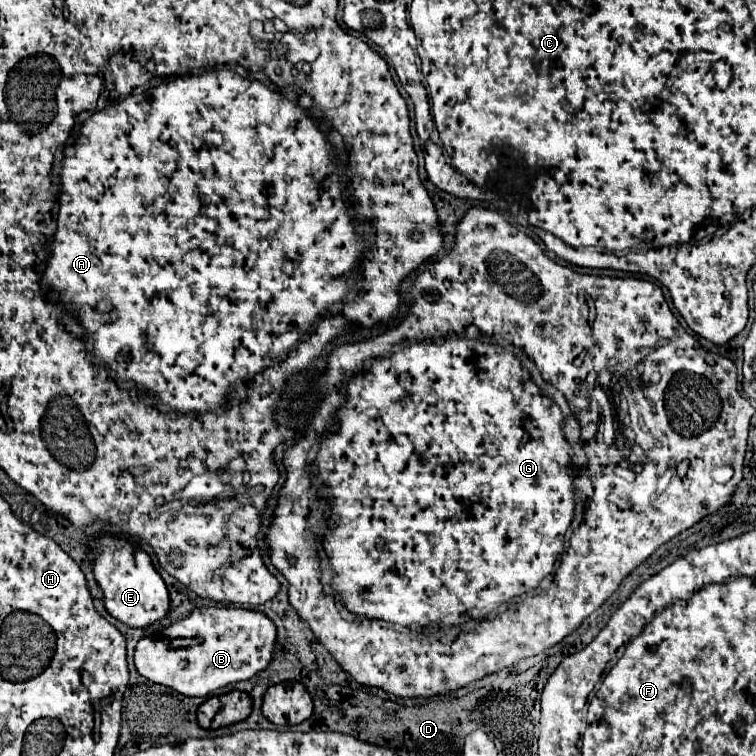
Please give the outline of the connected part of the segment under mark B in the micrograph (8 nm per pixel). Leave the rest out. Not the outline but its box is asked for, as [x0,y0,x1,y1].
[136,607,276,697]

